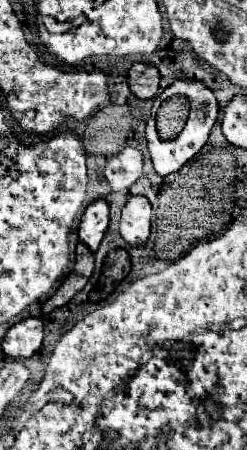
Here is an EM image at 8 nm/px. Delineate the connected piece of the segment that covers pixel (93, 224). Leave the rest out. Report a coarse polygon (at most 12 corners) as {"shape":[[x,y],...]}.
{"shape":[[104,198],[88,204],[78,236],[92,252],[110,222]]}

